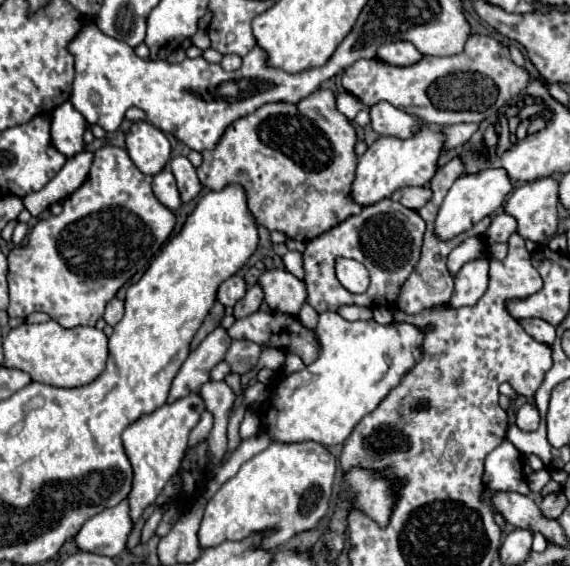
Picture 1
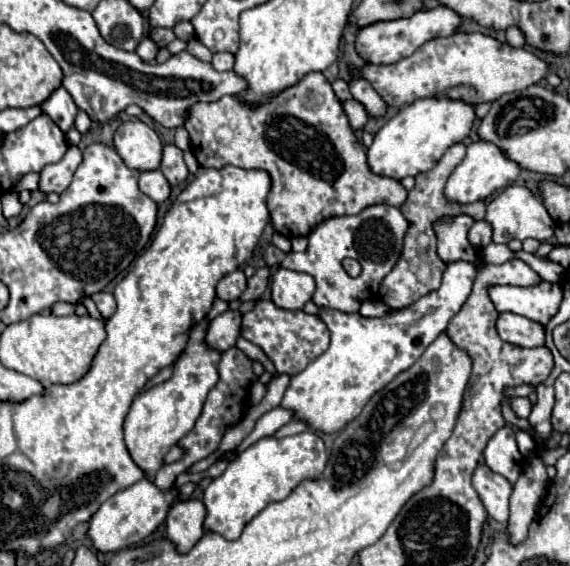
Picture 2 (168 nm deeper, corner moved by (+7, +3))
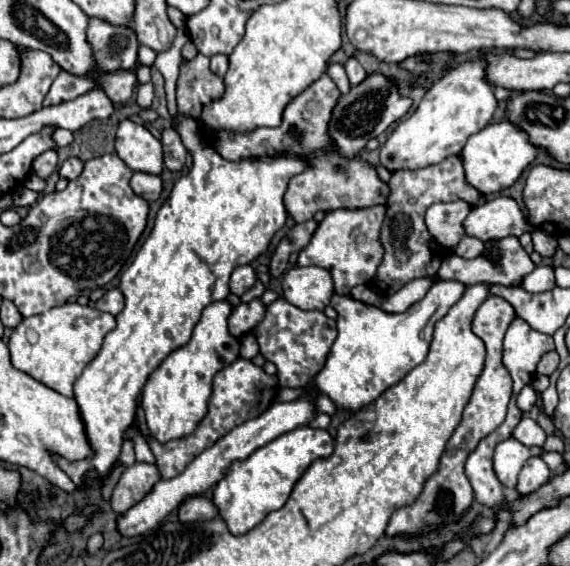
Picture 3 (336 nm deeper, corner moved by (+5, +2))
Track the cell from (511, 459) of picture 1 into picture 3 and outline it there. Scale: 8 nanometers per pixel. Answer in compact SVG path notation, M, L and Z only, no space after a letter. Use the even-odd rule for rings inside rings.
M514 437L498 443L494 449L494 471L496 471L498 481L504 487L516 487L516 479L522 465L530 457L542 455L542 453L544 453L542 447L526 447Z

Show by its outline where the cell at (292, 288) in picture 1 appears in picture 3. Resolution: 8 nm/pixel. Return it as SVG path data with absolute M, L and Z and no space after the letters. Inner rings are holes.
M292 267L284 275L284 299L300 309L324 309L334 295L334 281L322 267Z

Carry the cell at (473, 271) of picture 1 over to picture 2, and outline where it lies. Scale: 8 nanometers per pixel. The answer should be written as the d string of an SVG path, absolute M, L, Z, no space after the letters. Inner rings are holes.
M452 262L444 272L440 290L432 292L432 296L420 298L416 304L400 312L390 312L380 318L364 318L334 308L320 308L318 318L330 330L330 346L302 372L292 376L280 406L292 410L294 418L306 422L314 432L340 432L362 412L364 404L376 392L392 382L400 372L408 370L446 330L450 318L456 316L468 300L474 278L476 266L472 262Z

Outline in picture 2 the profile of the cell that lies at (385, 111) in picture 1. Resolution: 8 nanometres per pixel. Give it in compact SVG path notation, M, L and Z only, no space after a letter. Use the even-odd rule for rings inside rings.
M352 80L350 82L352 96L366 108L372 118L382 118L388 110L388 104L380 98L380 94L366 82L366 80Z

